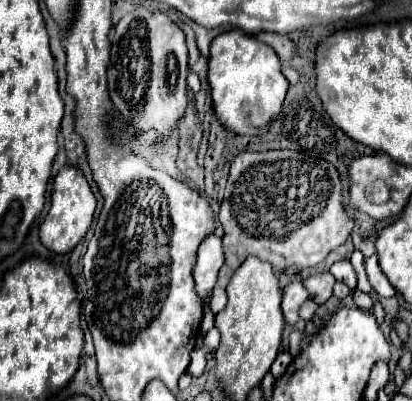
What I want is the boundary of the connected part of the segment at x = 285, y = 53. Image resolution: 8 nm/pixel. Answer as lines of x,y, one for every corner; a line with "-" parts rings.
253,34
253,36
255,36
257,40
269,44
269,46
277,52
277,56
281,58
281,62
287,62
287,60
293,58
295,44
293,44
287,36
283,36
283,34

